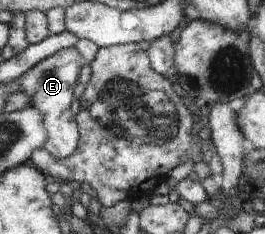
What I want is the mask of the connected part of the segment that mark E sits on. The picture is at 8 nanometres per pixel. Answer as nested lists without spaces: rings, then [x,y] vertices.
[[[71,46],[47,56],[19,78],[20,91],[25,92],[30,105],[38,107],[43,114],[44,126],[48,131],[44,148],[56,158],[66,158],[71,155],[80,138],[76,116],[71,112],[70,105],[74,99],[73,88],[78,83],[83,61],[82,53],[75,46]]]

